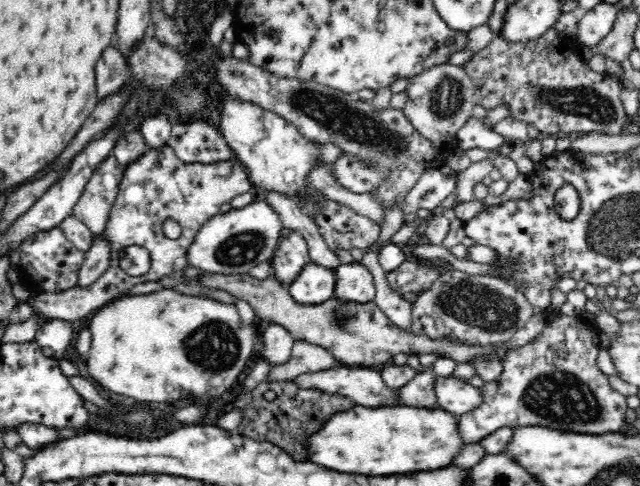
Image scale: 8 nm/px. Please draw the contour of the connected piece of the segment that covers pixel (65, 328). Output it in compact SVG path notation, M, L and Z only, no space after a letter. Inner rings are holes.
M54 319L52 323L36 332L34 341L41 348L47 347L53 350L57 359L63 359L69 347L73 346L78 333L71 325L71 322Z

